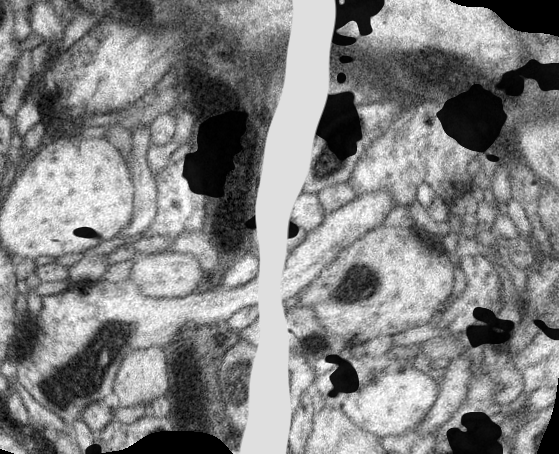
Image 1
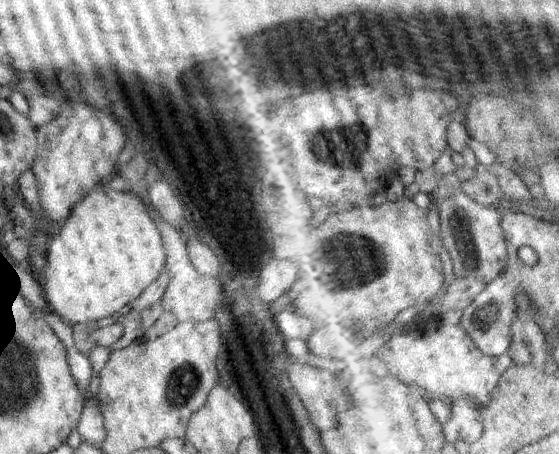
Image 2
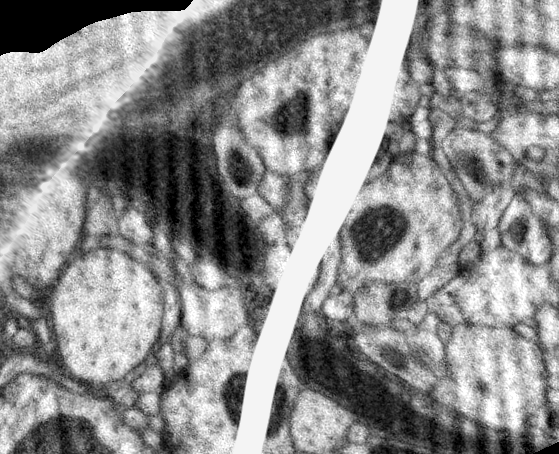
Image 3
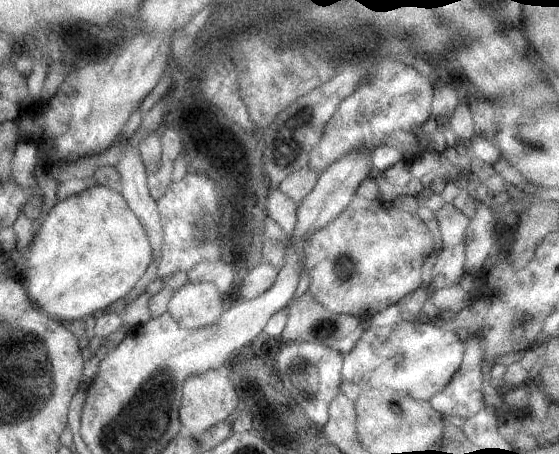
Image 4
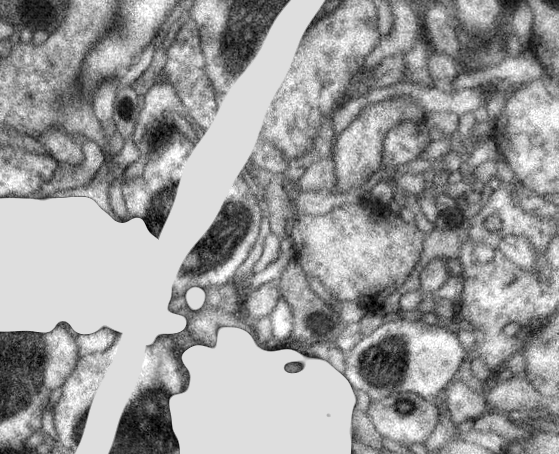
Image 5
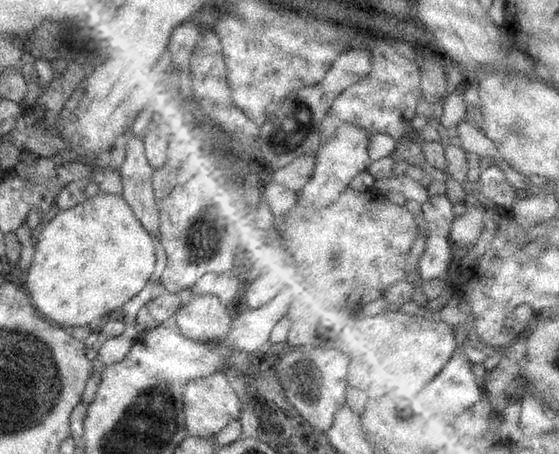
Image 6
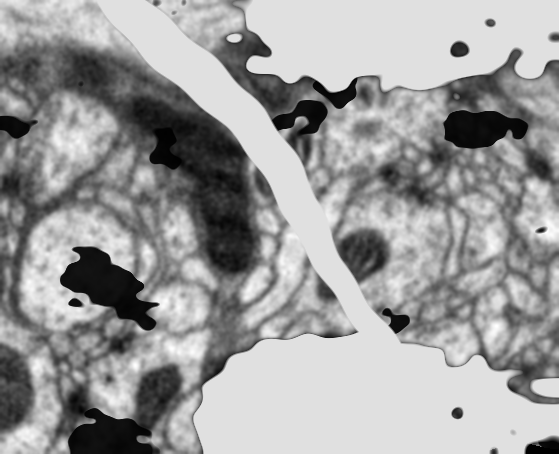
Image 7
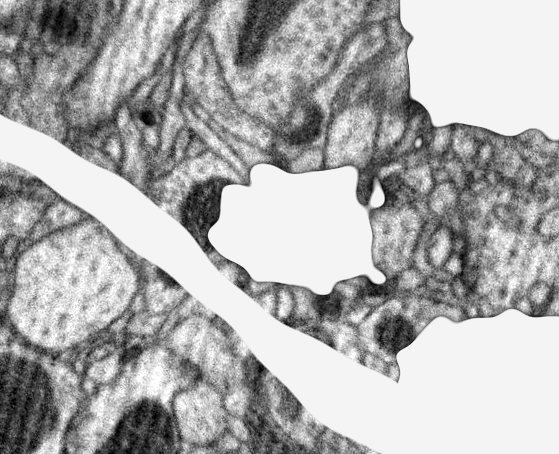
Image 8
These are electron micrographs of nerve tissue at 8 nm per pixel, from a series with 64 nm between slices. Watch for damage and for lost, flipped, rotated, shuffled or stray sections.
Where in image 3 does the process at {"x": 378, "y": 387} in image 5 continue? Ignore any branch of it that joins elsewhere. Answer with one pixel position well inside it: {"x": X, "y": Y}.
{"x": 502, "y": 288}

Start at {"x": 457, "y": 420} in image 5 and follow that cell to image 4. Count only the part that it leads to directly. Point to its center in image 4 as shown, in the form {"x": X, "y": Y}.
{"x": 463, "y": 398}

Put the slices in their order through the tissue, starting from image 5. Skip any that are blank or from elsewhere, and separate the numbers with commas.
5, 8, 6, 4, 1, 7, 3, 2

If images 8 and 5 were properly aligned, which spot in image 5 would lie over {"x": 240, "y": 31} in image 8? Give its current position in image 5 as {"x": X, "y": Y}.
{"x": 232, "y": 23}

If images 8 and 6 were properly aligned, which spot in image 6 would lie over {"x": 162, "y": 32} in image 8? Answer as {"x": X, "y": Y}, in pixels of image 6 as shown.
{"x": 165, "y": 21}

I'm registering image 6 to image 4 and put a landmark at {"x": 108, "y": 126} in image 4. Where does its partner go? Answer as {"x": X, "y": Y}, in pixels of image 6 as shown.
{"x": 115, "y": 133}

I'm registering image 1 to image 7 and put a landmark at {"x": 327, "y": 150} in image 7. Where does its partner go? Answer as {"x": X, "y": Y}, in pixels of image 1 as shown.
{"x": 354, "y": 176}

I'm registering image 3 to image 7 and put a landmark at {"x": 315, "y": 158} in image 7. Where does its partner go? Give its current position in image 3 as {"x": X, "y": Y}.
{"x": 256, "y": 159}

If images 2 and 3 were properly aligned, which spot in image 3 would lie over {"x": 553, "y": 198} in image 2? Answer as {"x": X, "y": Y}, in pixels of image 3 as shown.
{"x": 539, "y": 91}

